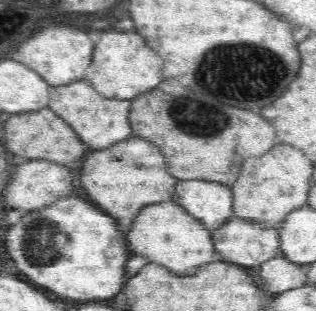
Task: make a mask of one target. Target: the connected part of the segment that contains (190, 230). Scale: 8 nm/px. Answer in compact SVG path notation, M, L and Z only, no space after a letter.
M173 200L143 207L137 213L135 221L132 221L126 238L129 240L132 251L149 255L153 261L165 265L169 271L179 273L179 275L195 273L199 265L211 263L215 255L212 231L203 227L196 217Z

